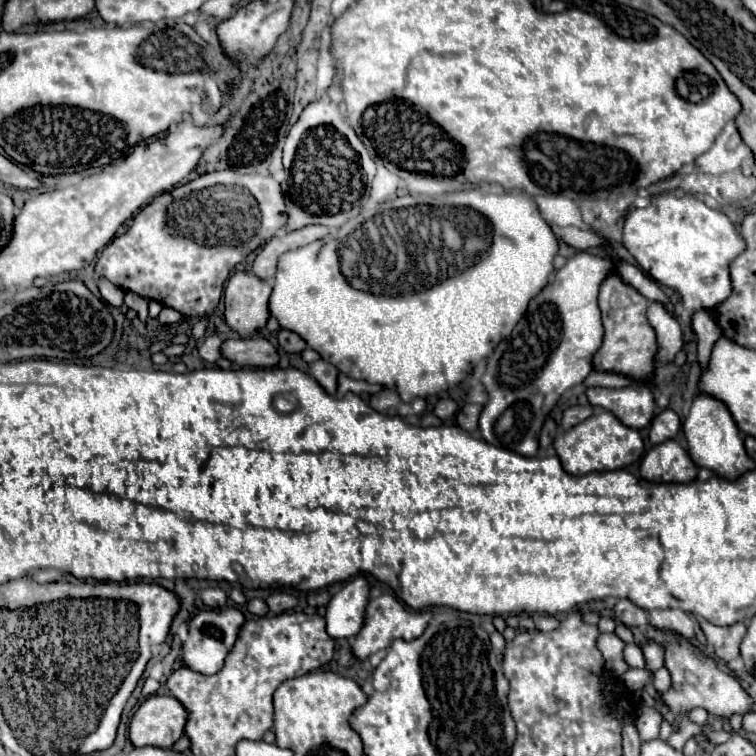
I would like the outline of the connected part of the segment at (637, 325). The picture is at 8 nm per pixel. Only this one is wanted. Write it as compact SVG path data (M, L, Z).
M611 275L601 284L598 305L603 317L605 335L603 335L603 345L593 355L593 369L613 371L637 381L651 379L653 355L657 351L657 343L655 343L655 331L647 323L647 299L641 297L641 293L637 293L637 289L633 289L631 285L625 285L617 275Z

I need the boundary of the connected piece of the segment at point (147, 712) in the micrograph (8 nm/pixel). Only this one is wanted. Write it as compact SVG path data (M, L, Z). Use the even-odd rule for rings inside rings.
M151 695L133 715L131 719L131 733L129 739L135 747L145 747L145 745L153 745L153 747L163 747L169 749L173 747L173 743L185 733L185 725L189 721L189 713L187 709L181 705L181 701L177 701L173 695Z

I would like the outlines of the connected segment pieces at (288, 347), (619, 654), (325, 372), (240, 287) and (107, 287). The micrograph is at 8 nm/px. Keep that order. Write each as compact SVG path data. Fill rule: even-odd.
M285 329L279 331L277 341L279 341L279 347L281 347L285 353L301 353L301 351L307 347L305 341L303 341L297 333L285 331Z
M601 633L597 637L597 649L605 659L605 669L615 677L627 669L627 663L623 661L623 647L625 643L615 633Z
M319 359L319 361L311 363L309 373L317 379L317 383L319 383L329 395L335 395L335 389L337 389L337 369L335 369L331 363Z
M235 273L225 287L225 321L241 337L265 329L271 285L251 273Z
M99 279L97 285L99 285L99 291L101 291L101 297L103 297L109 305L113 305L113 307L121 307L121 305L123 305L123 291L121 291L117 285L109 283L107 279Z

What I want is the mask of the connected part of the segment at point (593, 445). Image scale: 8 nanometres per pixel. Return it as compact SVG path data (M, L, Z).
M603 411L585 419L583 423L571 427L555 439L555 451L561 459L561 465L571 475L585 475L591 471L613 471L623 469L643 455L643 439L637 429L625 427L613 413Z

